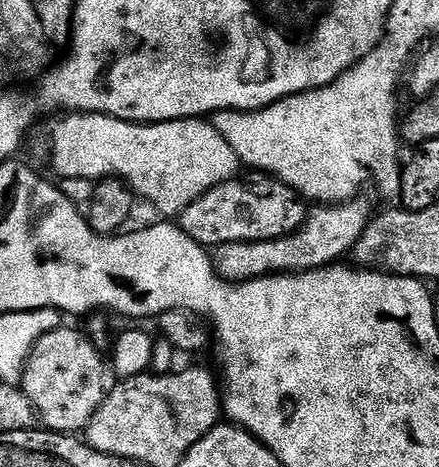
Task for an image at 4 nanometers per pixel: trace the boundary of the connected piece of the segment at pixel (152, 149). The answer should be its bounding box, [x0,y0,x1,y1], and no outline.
[50,113,240,219]

